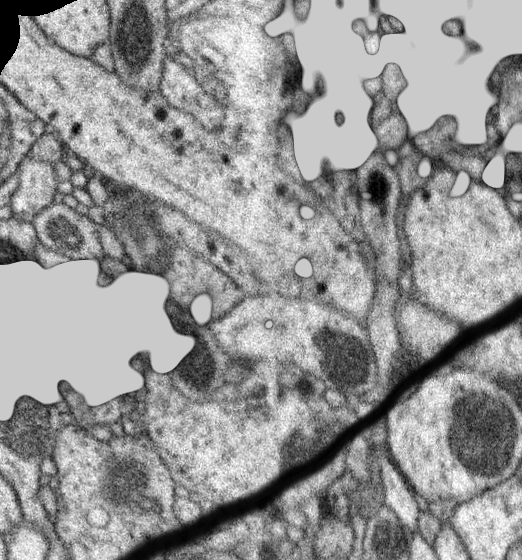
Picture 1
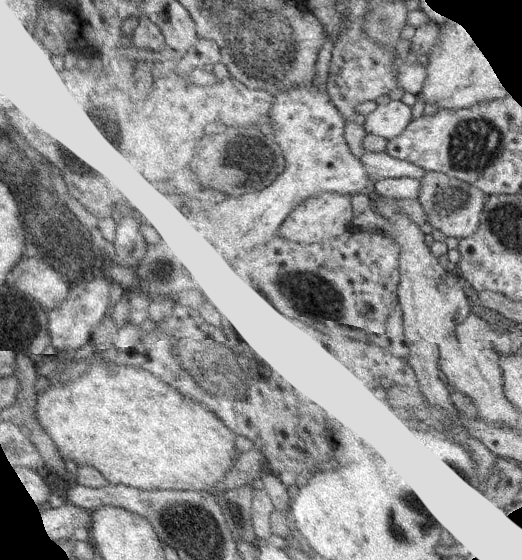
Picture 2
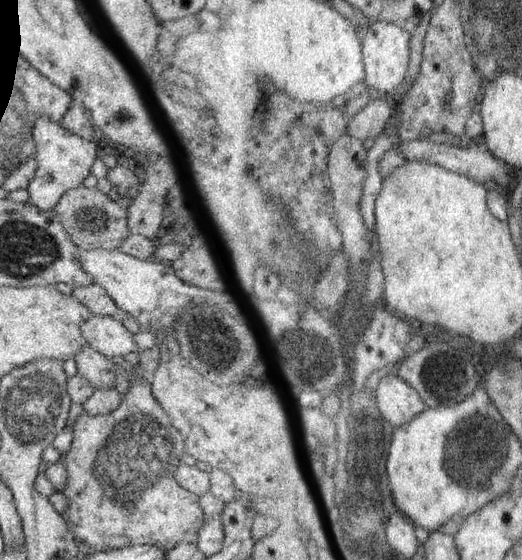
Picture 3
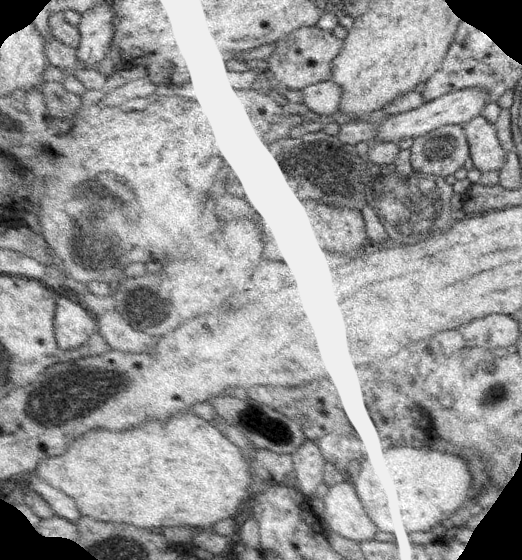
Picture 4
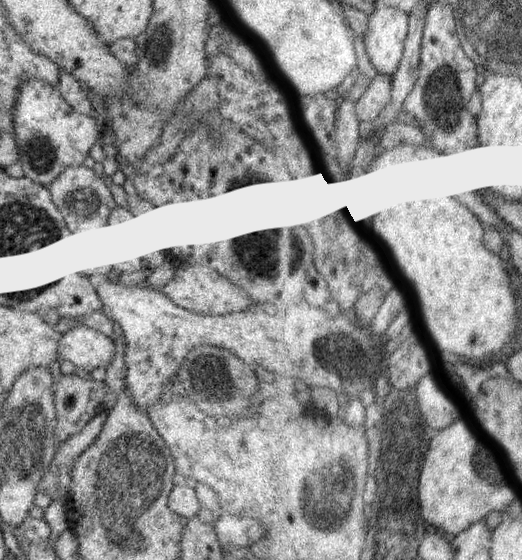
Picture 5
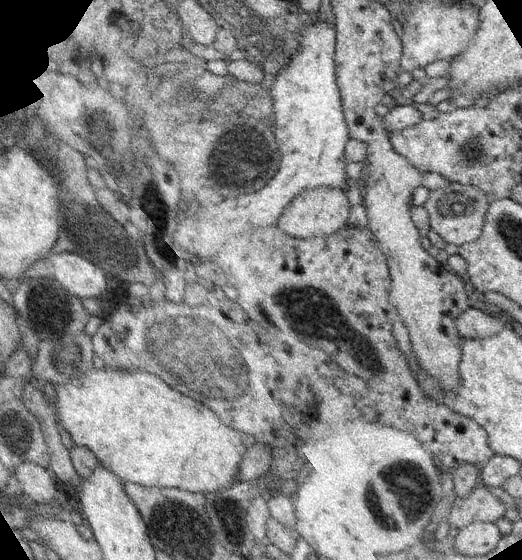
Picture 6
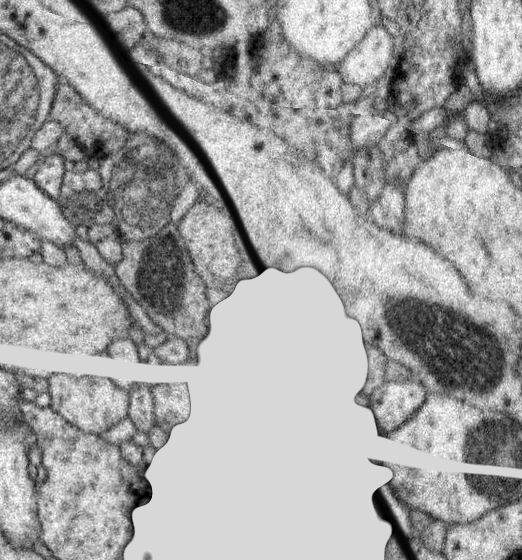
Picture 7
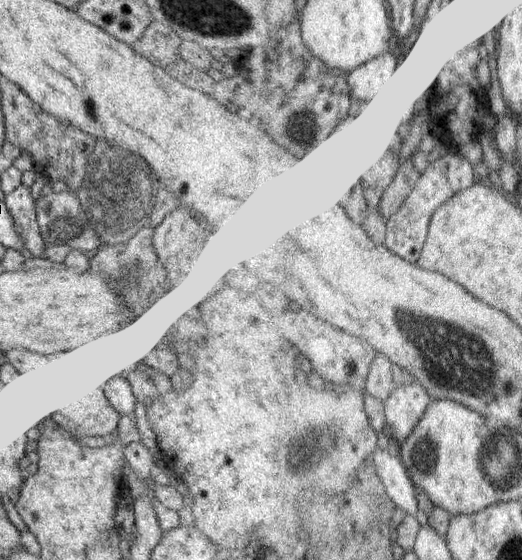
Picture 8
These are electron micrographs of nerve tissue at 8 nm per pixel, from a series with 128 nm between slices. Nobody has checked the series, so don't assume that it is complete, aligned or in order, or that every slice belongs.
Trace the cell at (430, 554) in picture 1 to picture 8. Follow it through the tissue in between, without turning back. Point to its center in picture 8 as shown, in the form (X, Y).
(432, 548)

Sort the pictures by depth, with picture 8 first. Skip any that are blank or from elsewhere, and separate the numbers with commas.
8, 7, 4, 1, 3, 5, 2, 6

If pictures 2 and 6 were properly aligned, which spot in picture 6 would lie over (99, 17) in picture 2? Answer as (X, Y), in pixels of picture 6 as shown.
(100, 16)

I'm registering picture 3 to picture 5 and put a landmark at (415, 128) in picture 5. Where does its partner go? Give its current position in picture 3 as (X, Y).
(419, 141)

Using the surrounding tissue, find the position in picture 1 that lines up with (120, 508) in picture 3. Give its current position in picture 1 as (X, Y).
(118, 537)

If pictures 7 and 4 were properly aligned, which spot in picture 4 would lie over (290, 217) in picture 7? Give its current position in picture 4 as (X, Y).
(273, 339)

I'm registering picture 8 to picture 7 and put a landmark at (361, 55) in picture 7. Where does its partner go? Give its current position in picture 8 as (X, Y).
(372, 66)

